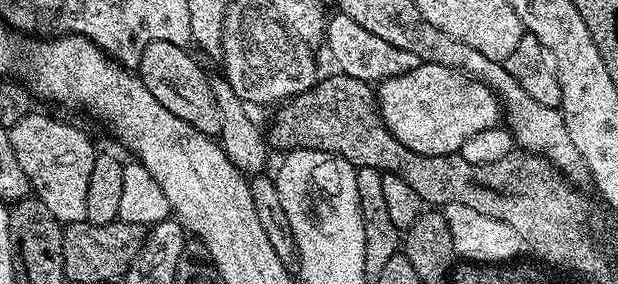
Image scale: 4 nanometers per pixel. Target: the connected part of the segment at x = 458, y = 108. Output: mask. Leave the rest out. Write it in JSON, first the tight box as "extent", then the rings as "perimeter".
{"extent":[376,62,503,156],"perimeter":[[[422,62],[419,68],[405,72],[403,76],[386,78],[376,87],[377,109],[381,112],[381,119],[385,126],[411,152],[419,152],[423,156],[443,156],[456,154],[475,136],[475,132],[483,132],[487,128],[498,125],[503,118],[503,107],[497,101],[497,96],[487,84],[475,80],[456,66],[431,64]]]}

